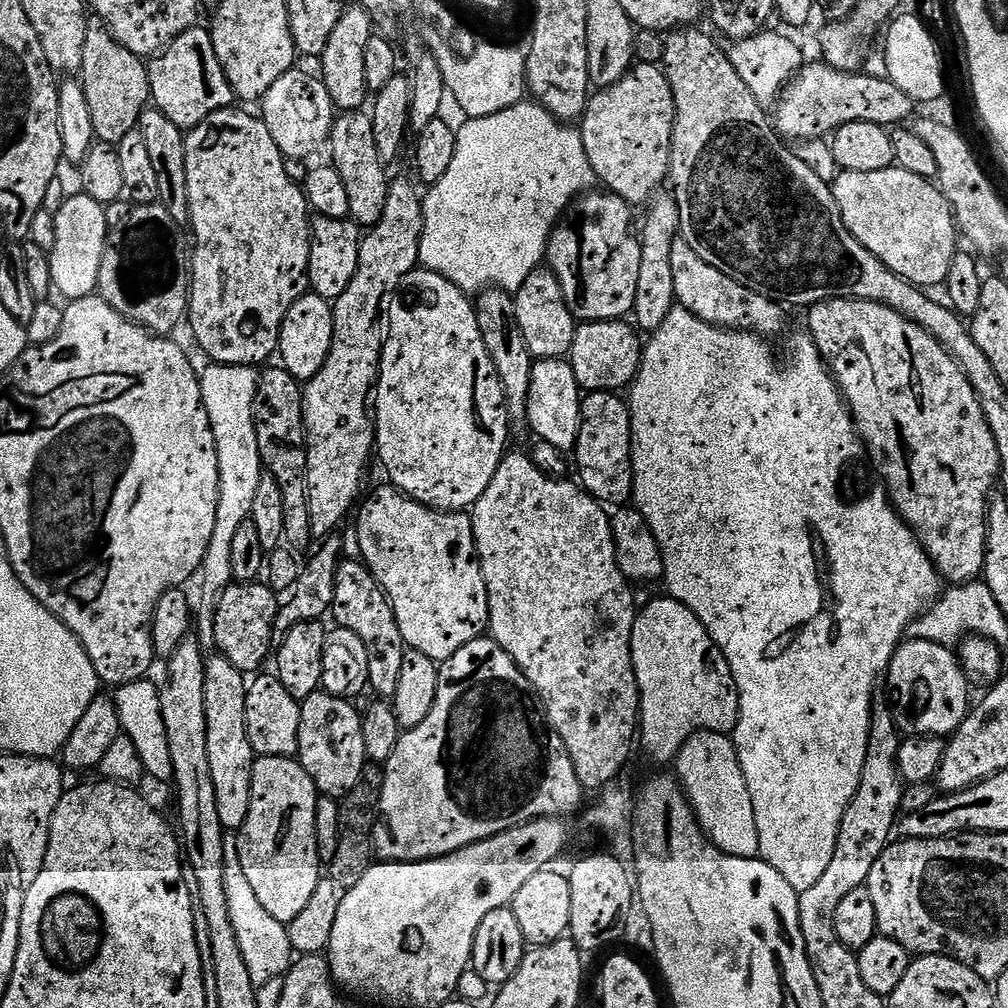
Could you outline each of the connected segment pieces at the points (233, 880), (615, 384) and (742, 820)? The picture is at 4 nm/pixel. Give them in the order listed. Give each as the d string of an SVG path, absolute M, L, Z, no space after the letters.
M225 835L224 861L226 862L226 902L230 902L234 930L240 939L242 954L250 970L250 978L257 986L264 986L267 980L272 980L275 976L283 977L293 963L292 937L289 929L274 918L270 918L270 914L262 910L262 902L254 898L254 890L250 890L250 882L246 882L246 874L242 874L240 845L235 835Z
M609 320L608 323L581 323L576 329L576 339L572 341L570 363L574 378L584 390L627 389L636 379L642 359L642 340L636 337L637 329L621 322Z
M696 736L690 744L702 744L702 748L716 748L712 754L706 754L692 764L700 764L696 772L688 772L688 778L682 783L683 791L692 789L692 794L686 798L687 803L692 806L694 816L708 816L704 820L703 829L706 834L712 832L716 836L716 844L724 844L728 852L740 852L740 856L748 856L748 852L760 855L760 843L758 842L758 822L754 822L754 802L750 802L750 790L746 790L746 778L742 774L742 766L736 757L735 743L726 744L720 738L712 736Z

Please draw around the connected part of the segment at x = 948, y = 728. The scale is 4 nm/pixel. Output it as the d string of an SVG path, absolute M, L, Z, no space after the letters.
M935 639L910 640L897 647L892 654L892 661L888 663L886 669L886 680L896 680L896 684L900 684L900 693L894 696L895 703L901 704L908 711L908 724L916 731L913 733L931 734L933 737L940 736L943 732L952 734L970 712L970 681L957 653L951 647L940 652L944 644L939 643L937 648L932 648L936 642Z

